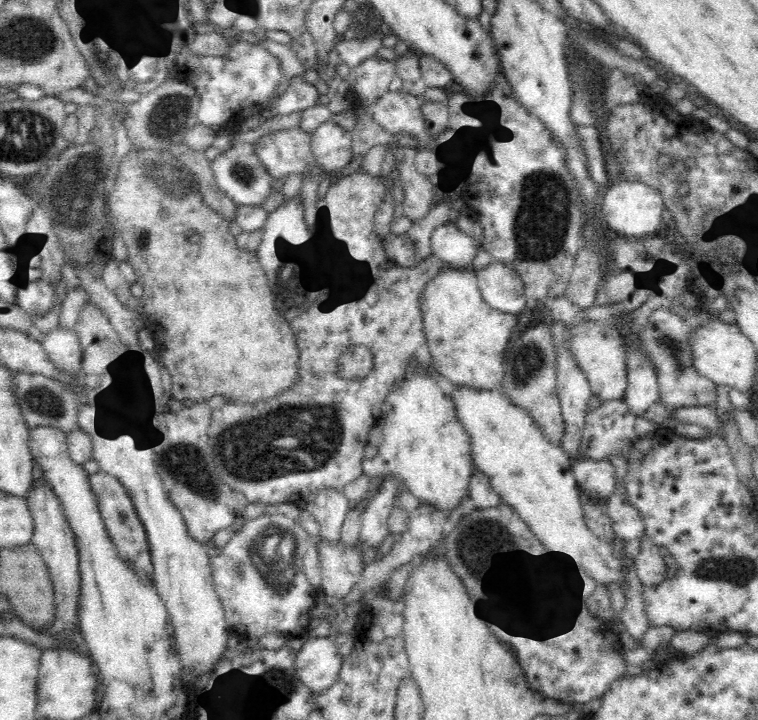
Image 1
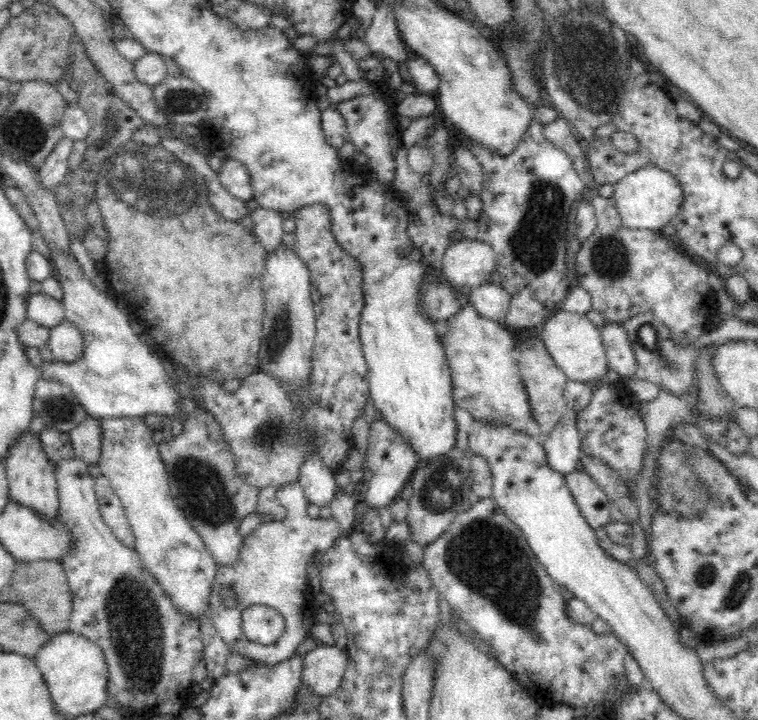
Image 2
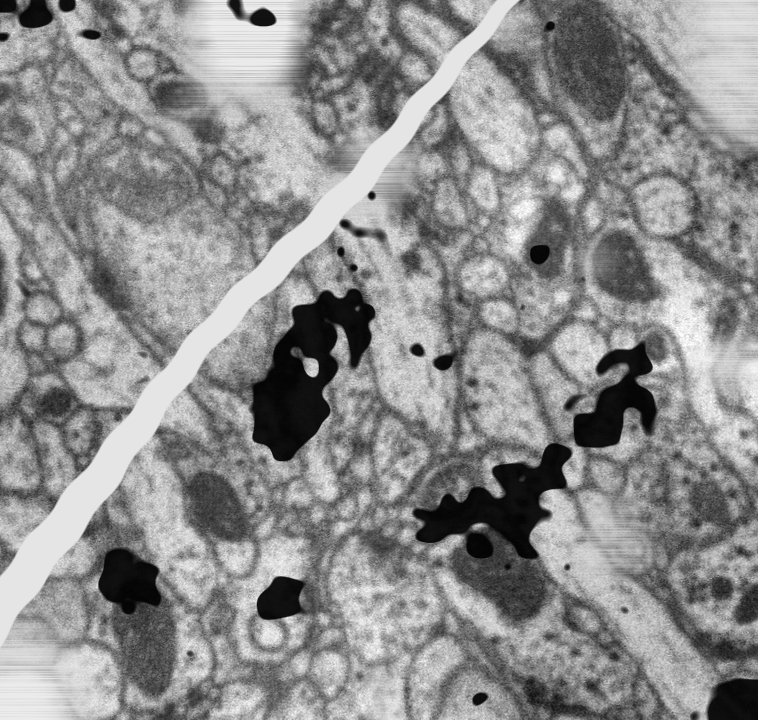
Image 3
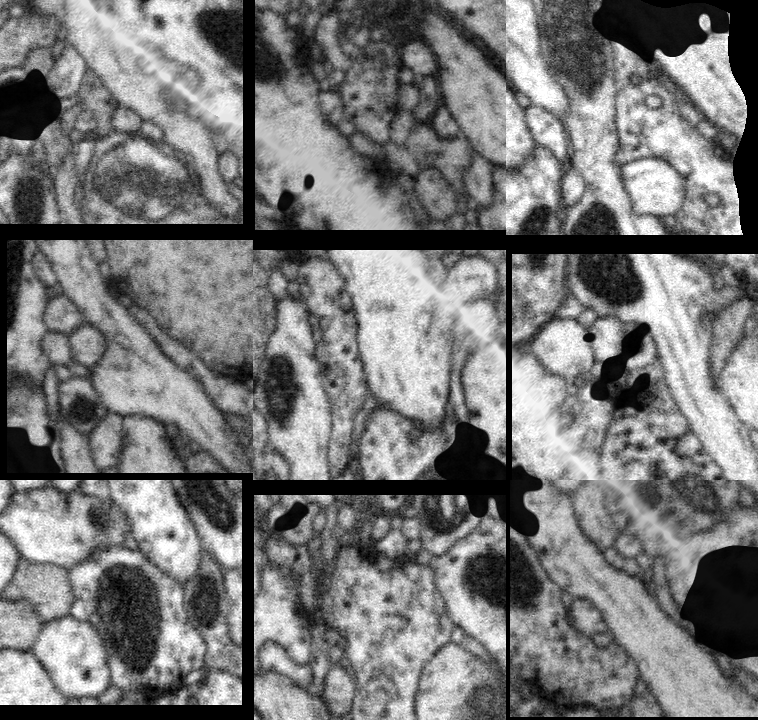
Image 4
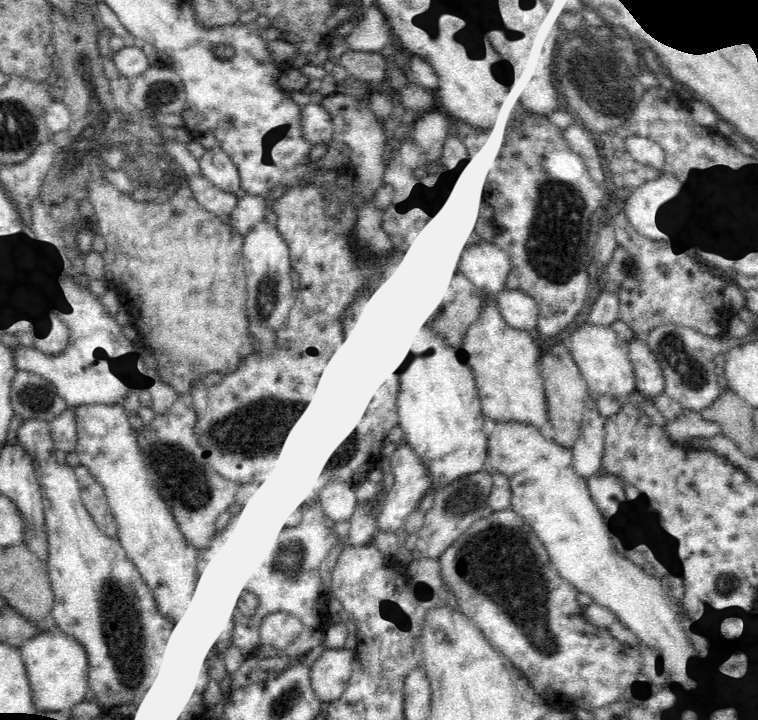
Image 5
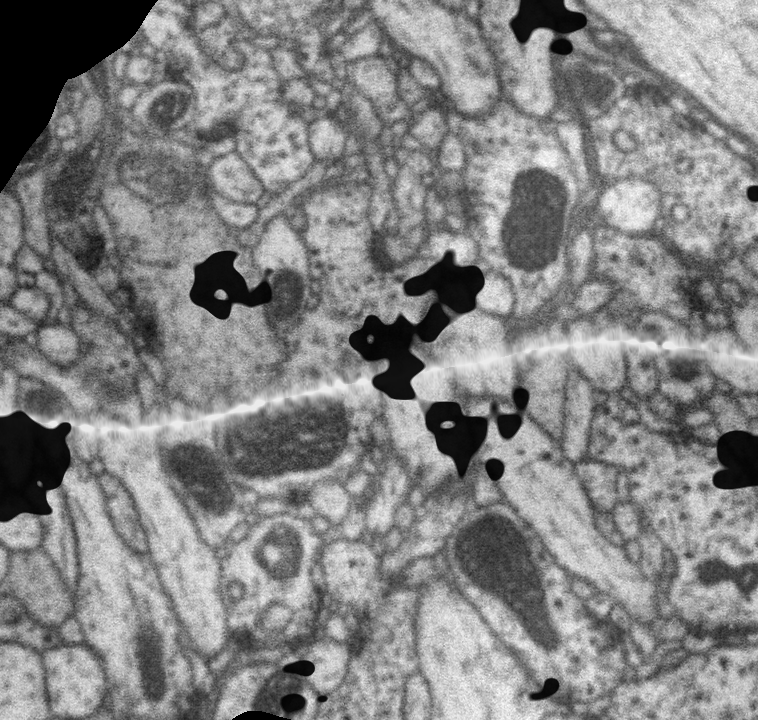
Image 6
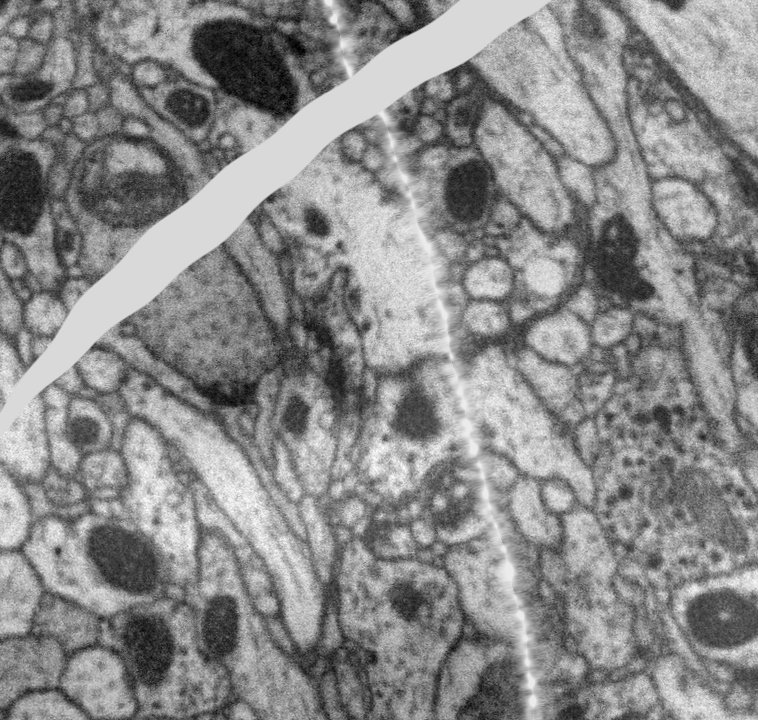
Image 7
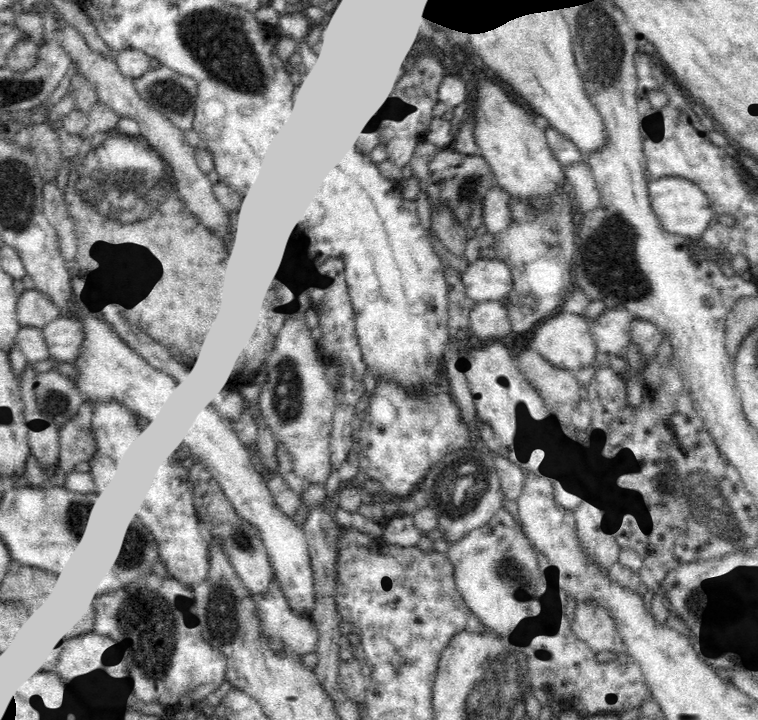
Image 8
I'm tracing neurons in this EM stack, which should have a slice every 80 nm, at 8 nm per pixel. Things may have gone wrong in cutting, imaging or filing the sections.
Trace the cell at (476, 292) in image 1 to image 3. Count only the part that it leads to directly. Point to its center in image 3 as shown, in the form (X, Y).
(495, 385)

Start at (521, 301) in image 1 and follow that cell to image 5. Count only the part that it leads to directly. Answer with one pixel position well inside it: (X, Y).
(518, 310)

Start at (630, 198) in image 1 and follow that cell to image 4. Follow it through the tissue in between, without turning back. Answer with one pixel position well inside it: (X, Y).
(658, 189)

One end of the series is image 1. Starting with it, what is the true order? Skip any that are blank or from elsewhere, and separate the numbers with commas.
1, 6, 5, 2, 3, 4, 8, 7

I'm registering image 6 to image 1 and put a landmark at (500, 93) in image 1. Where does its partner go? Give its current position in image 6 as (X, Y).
(494, 94)

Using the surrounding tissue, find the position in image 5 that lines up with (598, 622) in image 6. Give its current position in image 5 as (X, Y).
(605, 630)

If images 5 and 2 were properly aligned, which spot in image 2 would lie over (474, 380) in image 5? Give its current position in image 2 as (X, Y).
(447, 366)

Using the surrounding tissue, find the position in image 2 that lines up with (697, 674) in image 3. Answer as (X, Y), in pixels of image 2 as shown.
(683, 663)

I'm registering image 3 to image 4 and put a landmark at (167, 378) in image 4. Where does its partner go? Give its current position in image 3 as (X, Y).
(144, 372)

